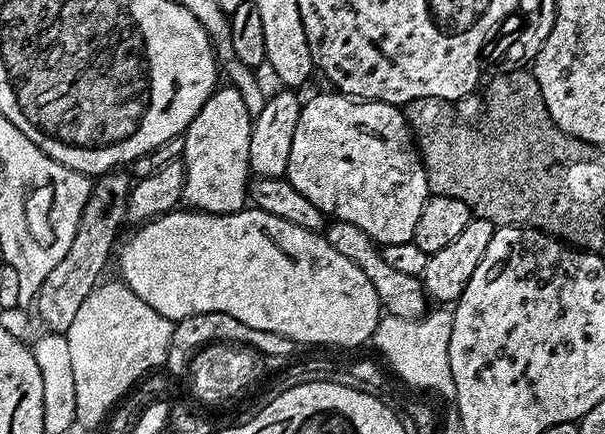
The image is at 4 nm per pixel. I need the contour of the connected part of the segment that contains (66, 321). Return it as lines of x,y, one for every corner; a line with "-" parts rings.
127,171
100,173
94,178
91,194
85,203
85,211
81,215
81,223
77,227
77,235
73,237
73,243
65,259
61,259
60,264
69,267
65,269
67,275
55,287
49,287
49,279
45,278
37,290
41,295
41,301
33,301
33,305
41,305
41,315
38,320
45,328
52,329
50,331
52,334
67,334
69,327
73,327
73,319
77,316
81,303
85,303
85,299
89,299
95,286
100,284
102,277
99,276
102,275
107,259
111,255
115,235
125,221
132,186
133,178

